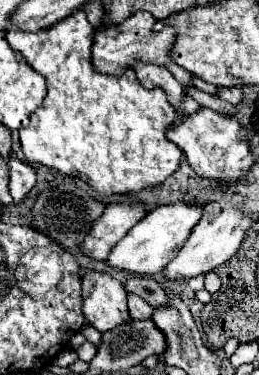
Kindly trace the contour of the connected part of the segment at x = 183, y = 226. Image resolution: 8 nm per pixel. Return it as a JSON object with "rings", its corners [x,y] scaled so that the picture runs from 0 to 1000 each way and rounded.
{"rings":[[[672,541],[664,552],[602,552],[595,563],[564,568],[556,584],[517,600],[486,632],[471,632],[409,685],[409,701],[456,723],[494,723],[510,733],[595,733],[618,728],[625,712],[687,675],[687,659],[734,627],[749,595],[764,595],[780,573],[780,552],[734,552],[726,541]]]}

